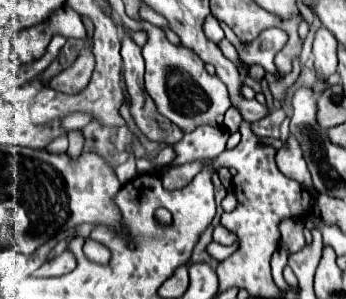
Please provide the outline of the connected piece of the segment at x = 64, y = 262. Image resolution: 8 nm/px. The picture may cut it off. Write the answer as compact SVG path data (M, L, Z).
M63 252L61 256L57 256L55 260L51 262L45 262L37 272L35 276L61 276L61 274L67 274L75 268L75 258L69 254L69 252Z

